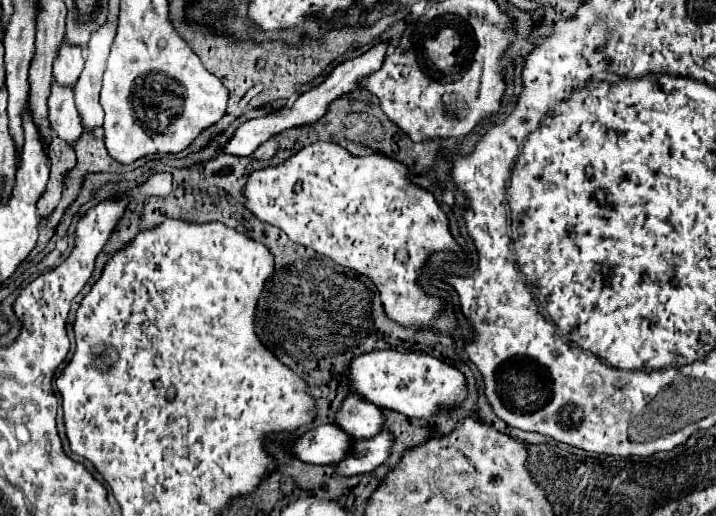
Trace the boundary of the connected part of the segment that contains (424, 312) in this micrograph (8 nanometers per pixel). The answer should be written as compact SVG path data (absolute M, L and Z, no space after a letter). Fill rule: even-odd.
M315 141L279 165L253 171L243 187L243 197L247 201L247 211L259 221L283 229L293 243L311 247L319 255L333 259L337 265L367 275L379 289L385 315L401 327L427 331L433 321L445 313L445 299L427 295L419 285L419 275L435 251L453 251L463 261L465 253L451 235L449 219L441 211L435 195L413 183L405 163L379 151L369 157L355 157L337 143Z

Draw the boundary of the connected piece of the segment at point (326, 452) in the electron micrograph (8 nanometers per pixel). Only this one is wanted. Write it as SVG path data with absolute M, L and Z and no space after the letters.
M321 425L299 437L293 445L293 453L305 463L333 465L351 455L353 443L355 439L339 425Z

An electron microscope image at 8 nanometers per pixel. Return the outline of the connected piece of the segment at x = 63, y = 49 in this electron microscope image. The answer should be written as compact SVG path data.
M63 39L59 43L57 57L53 61L55 81L61 81L61 85L73 87L73 81L77 81L81 69L83 69L83 51L81 51L81 47L71 45L67 39Z

